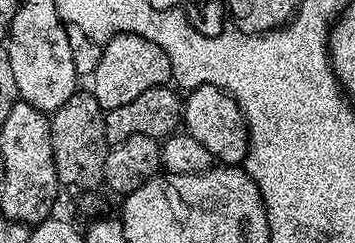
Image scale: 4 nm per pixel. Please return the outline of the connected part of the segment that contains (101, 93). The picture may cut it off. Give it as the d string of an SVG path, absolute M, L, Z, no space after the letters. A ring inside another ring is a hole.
M120 33L101 45L99 67L95 67L91 78L93 98L103 110L123 107L123 103L131 103L143 95L143 91L151 91L160 85L170 84L173 72L171 59L167 59L167 51L159 47L159 43L151 43L151 39L143 39L143 35Z

